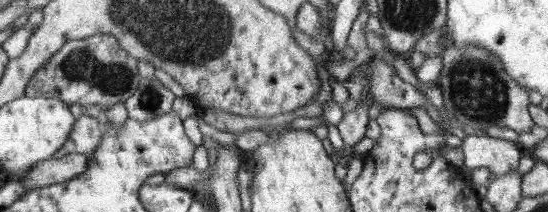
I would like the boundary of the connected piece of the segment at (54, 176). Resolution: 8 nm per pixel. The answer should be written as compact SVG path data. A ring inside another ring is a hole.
M68 153L56 159L44 159L36 163L24 177L22 187L24 189L40 189L46 185L56 185L74 179L76 175L82 175L88 171L88 157L86 155L76 155Z

